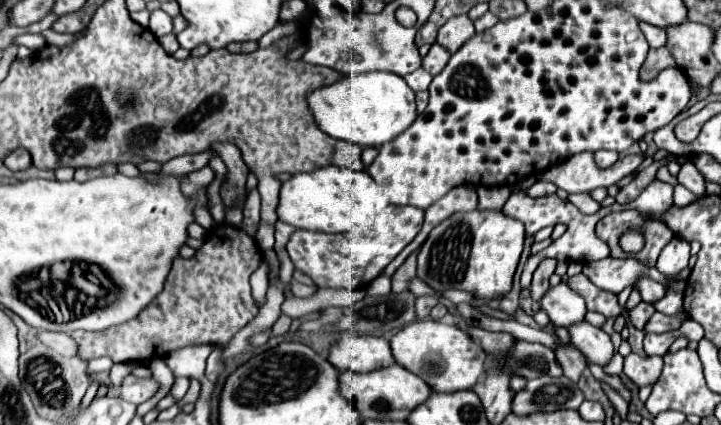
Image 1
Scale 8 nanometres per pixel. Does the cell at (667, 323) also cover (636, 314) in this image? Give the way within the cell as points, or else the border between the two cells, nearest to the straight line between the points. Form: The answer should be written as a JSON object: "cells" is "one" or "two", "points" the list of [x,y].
{"cells":"two","points":[[644,330],[645,323],[648,323],[648,320],[651,318],[651,315],[653,315],[653,313],[656,312]]}

